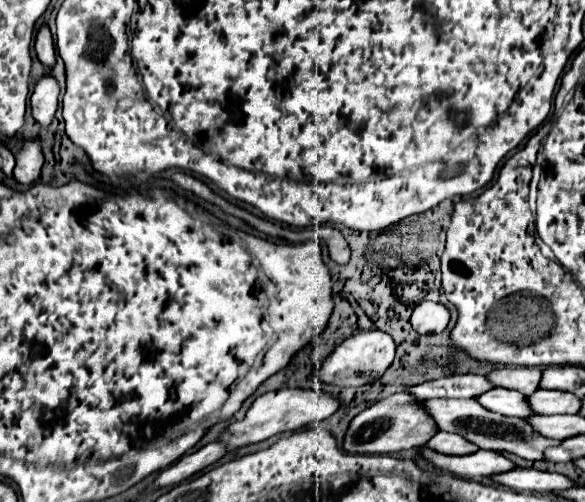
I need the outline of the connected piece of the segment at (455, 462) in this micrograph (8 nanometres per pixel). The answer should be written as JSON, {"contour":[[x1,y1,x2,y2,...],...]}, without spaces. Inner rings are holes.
{"contour":[[421,448,421,454,435,468,447,470,451,474,467,476,467,478,479,478,479,480,487,480,489,476,505,474,505,472,517,468,503,454,491,452,491,450,479,450,471,456,439,456,437,452,431,452,429,448]]}

